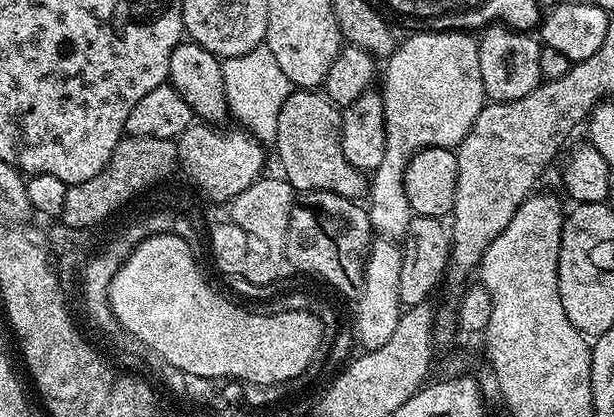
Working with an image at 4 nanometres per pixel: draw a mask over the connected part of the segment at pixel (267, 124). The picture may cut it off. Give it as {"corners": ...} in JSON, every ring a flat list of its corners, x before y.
{"corners":[[259,47,248,51,248,55,227,57,222,61,224,75,224,95,230,108,229,116,235,117,237,124,251,133,256,140,272,143,276,139,276,123,280,120,280,107,292,92,288,75,276,63,272,51]]}

